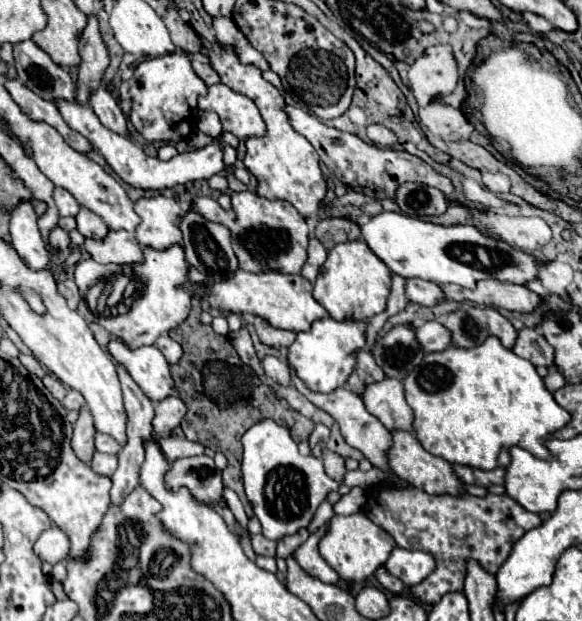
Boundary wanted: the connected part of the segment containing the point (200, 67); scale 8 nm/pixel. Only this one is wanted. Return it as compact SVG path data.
M191 54L191 64L193 64L193 70L203 78L203 82L207 86L221 82L219 74L215 74L215 70L211 68L211 64L207 62L207 56L203 56L203 54Z

